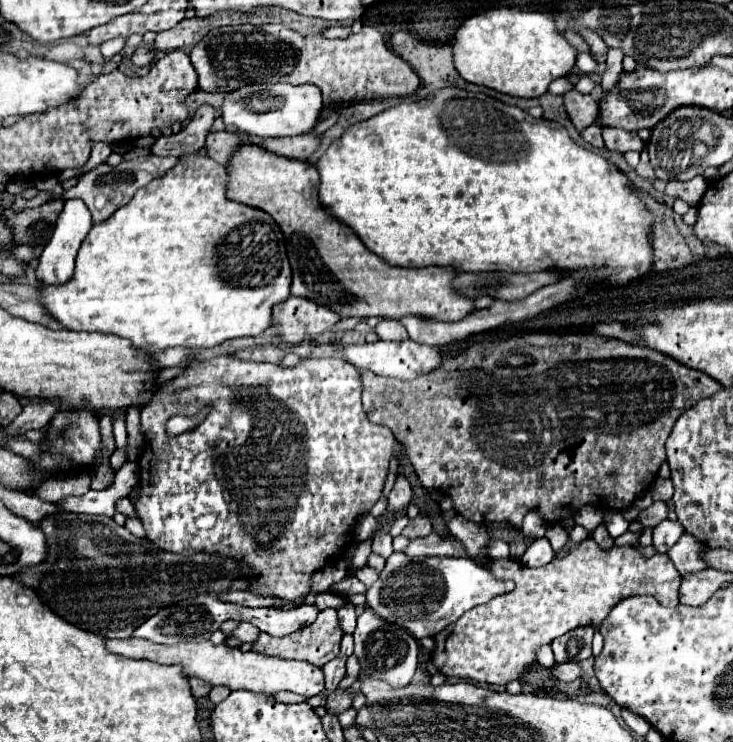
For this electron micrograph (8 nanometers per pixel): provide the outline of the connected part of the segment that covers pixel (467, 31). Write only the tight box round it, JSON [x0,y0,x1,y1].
[454,7,576,97]

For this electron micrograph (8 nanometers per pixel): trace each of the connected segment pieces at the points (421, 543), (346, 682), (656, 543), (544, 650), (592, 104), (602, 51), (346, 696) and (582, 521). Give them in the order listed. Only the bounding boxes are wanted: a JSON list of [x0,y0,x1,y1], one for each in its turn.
[[404,533,466,557],[338,655,360,689],[652,519,684,553],[536,645,554,667],[564,89,598,131],[578,29,608,63],[326,689,352,715],[574,507,602,533]]

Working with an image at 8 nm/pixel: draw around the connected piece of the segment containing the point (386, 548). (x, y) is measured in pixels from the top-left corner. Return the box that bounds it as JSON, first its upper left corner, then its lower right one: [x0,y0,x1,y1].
[372,531,392,557]

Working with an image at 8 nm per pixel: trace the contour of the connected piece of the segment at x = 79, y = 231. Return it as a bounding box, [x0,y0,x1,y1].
[36,199,92,285]

